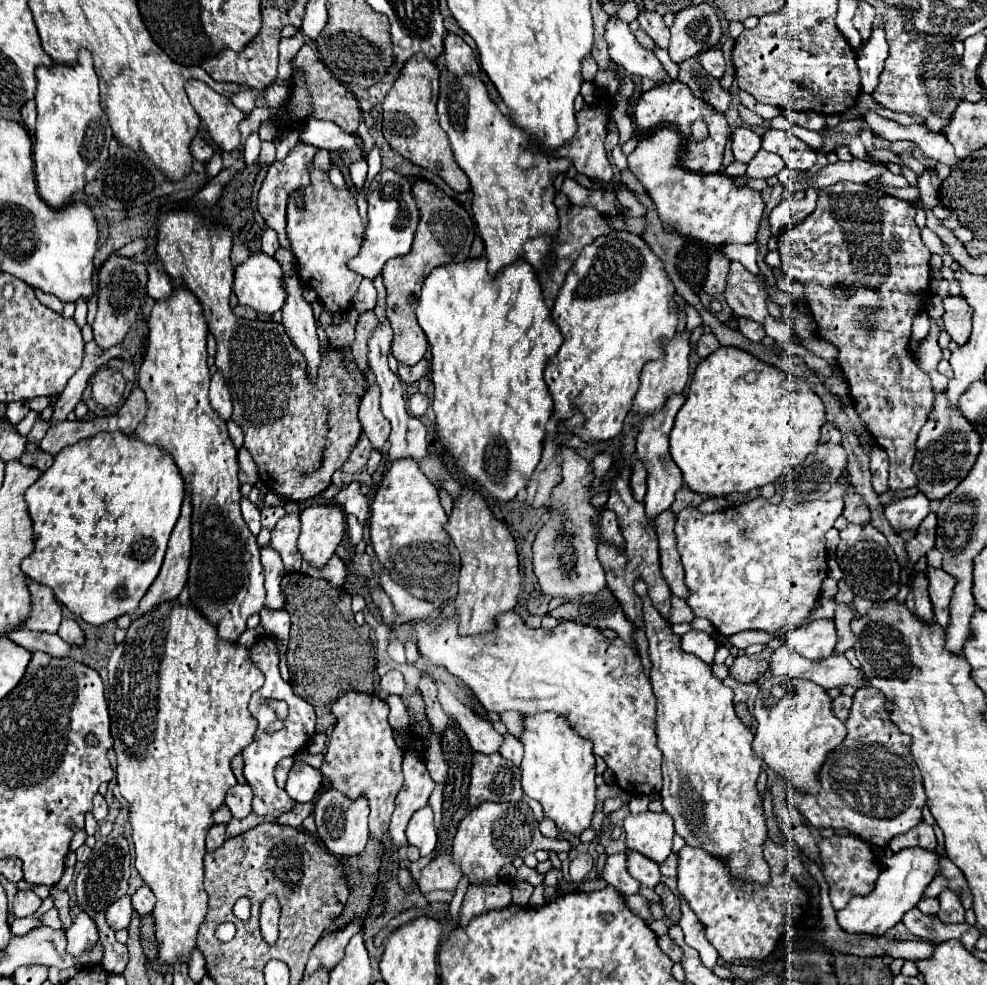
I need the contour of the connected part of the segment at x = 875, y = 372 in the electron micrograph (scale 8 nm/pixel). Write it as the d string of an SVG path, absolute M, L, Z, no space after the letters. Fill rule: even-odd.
M832 184L830 188L820 190L816 210L804 222L790 226L780 236L782 268L790 278L800 280L820 336L838 348L838 364L848 380L854 408L878 446L882 446L890 458L888 484L892 490L916 486L916 476L910 470L916 438L926 424L934 402L930 376L918 370L908 350L912 320L924 308L926 298L930 300L930 252L920 240L920 228L914 222L914 214L916 210L910 202L884 194L868 184ZM890 240L898 240L898 248L890 248ZM890 356L900 356L904 370L890 370Z

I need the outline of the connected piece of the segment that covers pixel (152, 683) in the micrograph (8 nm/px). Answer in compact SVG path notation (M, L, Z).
M164 602L162 606L148 612L146 616L134 618L128 628L126 640L114 648L110 662L108 662L108 710L110 710L110 722L112 722L110 732L114 738L114 752L116 752L116 780L118 780L120 794L126 798L126 802L130 806L132 840L136 846L136 870L140 872L144 884L150 886L150 890L156 896L156 906L152 910L154 924L156 924L156 942L158 942L156 962L166 964L168 968L172 968L174 964L180 964L180 962L190 964L192 950L196 948L198 928L200 928L202 920L206 918L206 908L208 908L208 896L206 896L206 888L204 888L206 832L214 824L212 814L224 804L224 796L226 796L228 788L232 788L236 784L234 772L230 768L232 758L236 754L240 754L242 748L246 748L246 744L252 744L252 740L254 740L256 720L248 712L248 700L250 700L252 692L256 692L262 684L264 684L264 676L250 662L248 648L220 640L216 636L216 628L210 622L206 622L192 606L182 606L180 602Z

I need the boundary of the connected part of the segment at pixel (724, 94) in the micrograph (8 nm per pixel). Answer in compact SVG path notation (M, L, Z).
M690 58L684 60L682 64L678 64L680 72L678 72L678 80L684 82L694 96L702 96L702 100L710 100L710 104L714 108L718 108L720 112L726 112L730 106L730 94L728 90L724 90L720 86L720 80L712 78L702 64L698 62L698 58Z

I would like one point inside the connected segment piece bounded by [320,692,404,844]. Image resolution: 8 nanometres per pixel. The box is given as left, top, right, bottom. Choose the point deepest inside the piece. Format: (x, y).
(363, 759)

